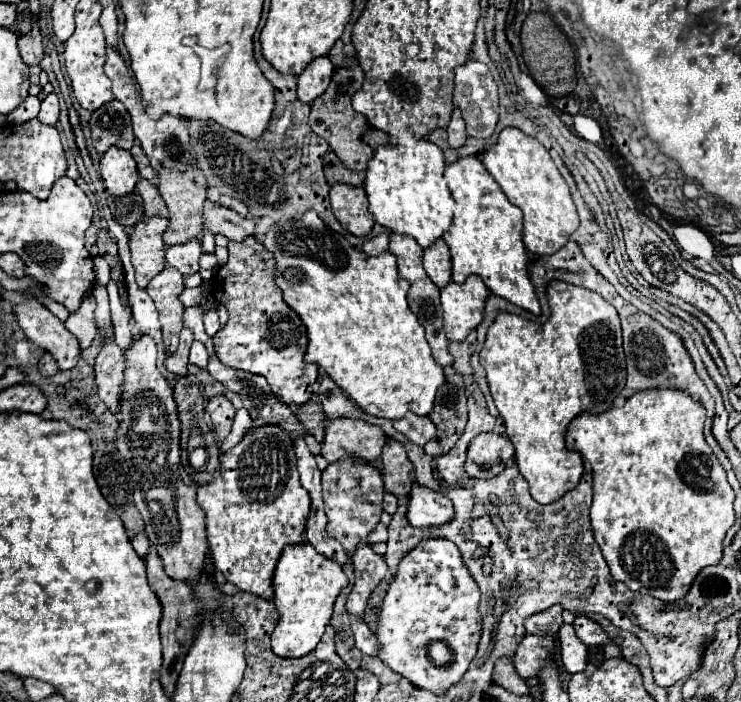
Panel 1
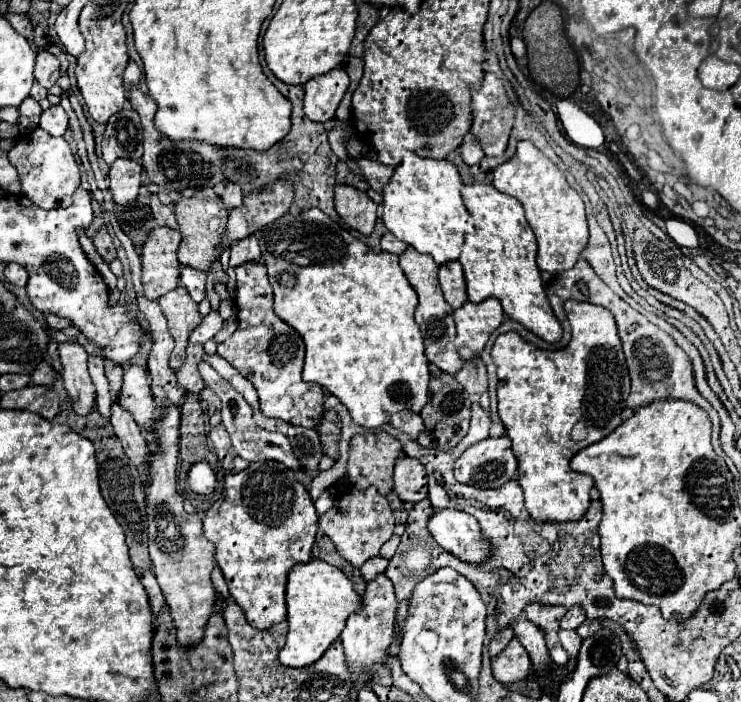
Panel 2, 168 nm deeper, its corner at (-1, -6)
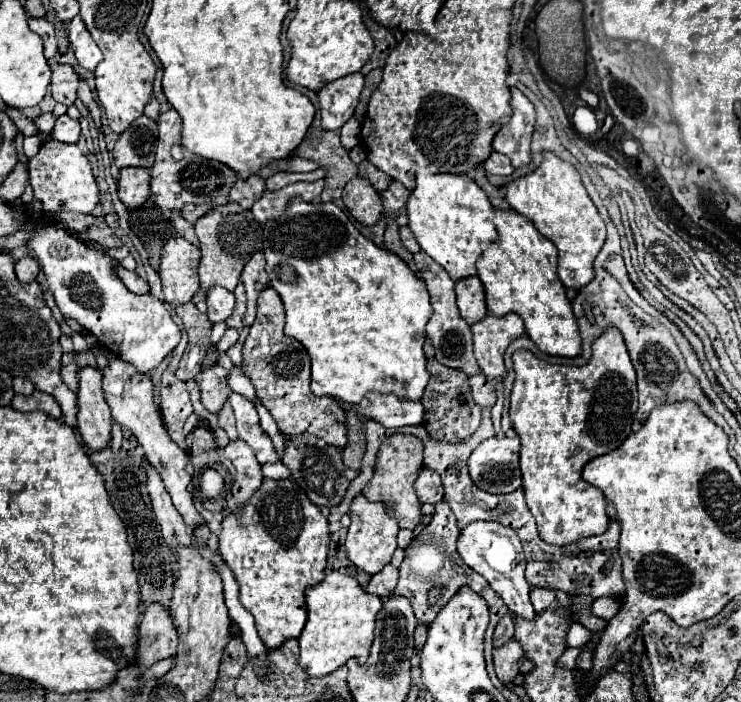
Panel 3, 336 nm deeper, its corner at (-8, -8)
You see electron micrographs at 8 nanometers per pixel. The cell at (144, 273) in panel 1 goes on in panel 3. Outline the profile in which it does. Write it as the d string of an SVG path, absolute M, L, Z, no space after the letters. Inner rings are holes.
M175 237L169 239L161 251L159 277L163 285L163 297L169 305L187 303L199 289L199 247Z

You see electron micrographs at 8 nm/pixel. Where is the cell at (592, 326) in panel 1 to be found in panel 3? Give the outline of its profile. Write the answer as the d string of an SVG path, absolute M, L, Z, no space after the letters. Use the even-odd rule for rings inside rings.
M607 327L591 349L589 363L581 367L545 363L525 349L513 353L515 383L509 417L521 439L523 491L541 539L551 545L567 545L607 529L605 495L583 481L581 471L587 461L627 439L637 411L635 369L619 329Z

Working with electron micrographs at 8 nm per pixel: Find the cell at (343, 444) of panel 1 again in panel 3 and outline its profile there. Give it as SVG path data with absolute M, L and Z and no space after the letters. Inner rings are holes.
M405 433L389 435L379 447L375 473L373 473L371 481L365 485L363 495L369 501L383 501L387 505L389 513L399 519L401 527L413 529L421 519L421 503L413 489L415 477L421 467L423 467L423 443L417 437L405 435Z

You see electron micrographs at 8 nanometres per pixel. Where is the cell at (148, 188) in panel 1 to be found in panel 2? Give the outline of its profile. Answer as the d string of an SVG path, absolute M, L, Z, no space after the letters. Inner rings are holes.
M152 195L150 209L152 209L152 215L154 215L154 219L156 219L158 225L166 225L170 229L178 229L178 221L176 221L174 209L168 207L168 205L162 205L160 199L158 199L158 195Z

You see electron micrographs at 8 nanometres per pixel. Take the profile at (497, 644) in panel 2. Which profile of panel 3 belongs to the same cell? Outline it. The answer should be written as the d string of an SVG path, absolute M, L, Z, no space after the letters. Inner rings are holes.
M505 615L505 617L497 623L497 627L495 627L493 645L495 645L495 647L501 647L501 645L505 645L507 641L511 641L511 639L513 639L513 627L515 627L513 617L511 617L511 615Z

